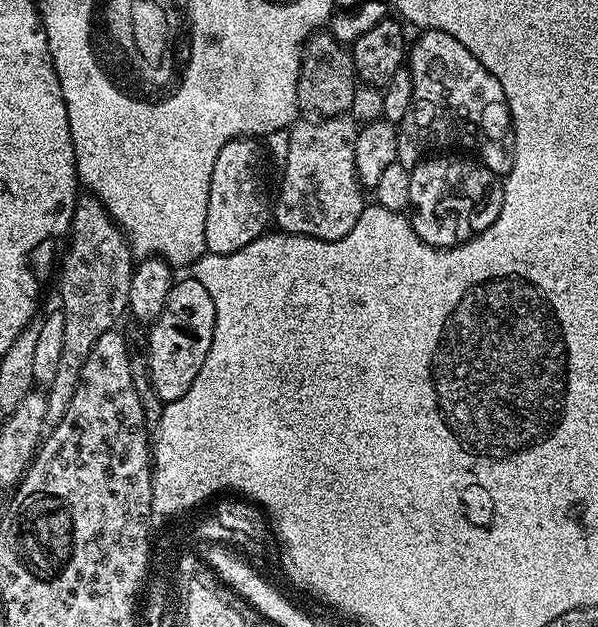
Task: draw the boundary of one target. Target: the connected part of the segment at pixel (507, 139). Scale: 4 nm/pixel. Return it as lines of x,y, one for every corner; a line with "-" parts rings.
428,28
418,35
409,48
413,106
409,106
409,114
405,114
402,124
398,125
398,163
414,168
431,144
427,132
448,132
453,139
459,140
461,147
472,152
468,153
478,163
500,178
506,176
513,166
515,128
511,125
511,111
501,82
497,82
497,78
493,78
453,34

